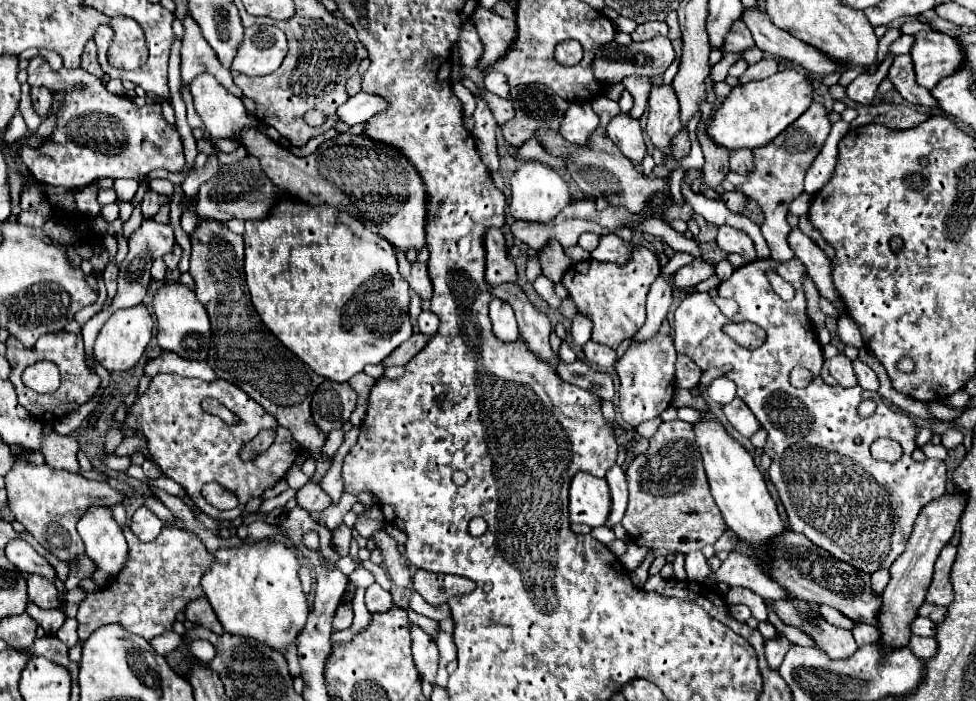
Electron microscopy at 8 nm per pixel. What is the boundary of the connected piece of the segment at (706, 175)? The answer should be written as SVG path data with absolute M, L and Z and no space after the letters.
M705 123L699 131L699 143L705 155L705 165L703 165L703 185L709 189L715 189L721 185L721 181L729 173L729 153L727 149L719 149L719 145L711 145L707 137L703 137Z

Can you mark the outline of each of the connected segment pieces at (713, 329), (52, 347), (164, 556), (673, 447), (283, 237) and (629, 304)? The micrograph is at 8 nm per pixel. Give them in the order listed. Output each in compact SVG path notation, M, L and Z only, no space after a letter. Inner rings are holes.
M757 259L751 261L739 269L727 279L721 281L717 287L719 297L727 297L737 301L739 313L729 319L725 317L719 307L715 305L713 297L709 293L689 293L681 305L675 311L675 349L677 353L687 355L697 363L701 371L711 367L723 367L725 377L731 379L737 385L737 397L747 403L747 407L753 411L753 415L759 419L761 427L767 431L769 439L765 443L765 453L771 457L769 467L769 479L777 487L779 499L785 507L787 521L791 531L803 533L809 541L813 541L817 547L829 551L833 557L853 565L855 569L861 569L865 573L873 573L879 567L891 567L891 563L905 551L913 523L919 515L919 511L936 498L942 496L946 491L947 469L943 461L913 461L911 453L915 449L915 423L909 419L907 413L891 409L879 393L871 393L861 389L859 385L843 389L843 387L831 387L821 379L821 345L815 335L813 323L807 319L805 307L807 299L801 289L803 279L803 263L799 259L793 259L787 265L779 265L773 259ZM767 269L773 269L777 275L781 275L787 283L795 287L795 297L791 301L783 301L773 289L767 279ZM737 321L751 321L765 329L767 339L757 349L745 349L737 345L729 335L725 335L723 327ZM793 367L803 367L811 371L813 381L805 389L795 389L789 383L789 373ZM863 399L873 399L877 403L877 411L861 419L857 415L857 405ZM877 437L891 437L901 443L903 455L895 463L877 461L869 453L869 445Z
M67 331L47 333L47 335L39 337L39 341L35 343L33 349L25 349L15 337L9 337L5 345L7 345L7 355L5 355L5 357L7 357L7 361L11 363L9 381L15 383L17 399L19 399L19 403L21 403L35 419L39 419L41 423L53 423L53 421L65 417L67 413L71 413L73 409L85 405L85 403L91 399L93 391L95 391L95 389L99 387L99 383L101 383L101 377L99 377L99 375L87 365L87 361L85 361L85 351L83 351L83 339L81 339L81 335L67 333ZM37 361L51 361L51 363L55 363L55 365L59 367L61 385L59 385L57 391L41 395L41 393L37 393L37 391L33 391L33 389L29 389L29 387L23 385L21 373L23 373L29 365L33 365L33 363L37 363Z
M165 527L151 543L139 541L131 529L123 529L123 533L129 545L127 571L107 585L107 589L99 589L81 601L77 613L81 641L83 637L89 637L93 629L107 623L117 623L151 641L153 637L171 631L177 613L181 613L193 599L203 597L201 577L211 569L215 557L203 549L203 543L193 533Z
M681 419L661 423L649 439L647 453L633 459L625 475L629 483L629 505L621 525L635 545L689 553L713 545L723 535L725 521L709 493L699 449L693 443L691 423Z
M279 197L267 217L245 221L243 237L245 279L253 307L269 331L321 377L349 381L365 365L381 363L413 335L409 319L411 295L407 281L397 271L397 251L383 237L365 229L353 215Z
M635 245L631 257L625 265L619 263L601 263L601 261L579 261L573 263L563 275L561 283L573 299L577 313L585 315L593 321L591 339L595 343L617 349L625 339L631 339L643 325L643 301L647 299L651 283L659 277L661 265L657 255L647 247Z

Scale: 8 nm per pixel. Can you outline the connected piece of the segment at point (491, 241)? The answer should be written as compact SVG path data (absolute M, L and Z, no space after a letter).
M491 229L487 233L487 265L485 265L485 277L491 287L515 283L517 281L517 269L513 261L507 257L505 237L501 231Z

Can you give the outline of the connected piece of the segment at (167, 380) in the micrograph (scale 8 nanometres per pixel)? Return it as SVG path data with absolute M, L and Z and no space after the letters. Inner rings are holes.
M155 375L149 383L149 389L141 397L137 397L129 413L133 415L127 415L125 427L129 427L131 431L141 431L145 435L149 459L159 465L163 475L177 481L189 493L189 497L193 497L195 505L199 505L201 511L217 521L237 519L249 499L261 497L265 489L271 489L287 475L301 449L301 445L293 441L291 433L277 425L275 417L271 417L245 391L225 379L203 381L187 379L181 375ZM205 397L221 399L221 403L239 417L239 423L227 425L223 419L205 413L201 409L201 399ZM261 429L277 429L273 445L267 451L261 451L257 457L243 461L243 445L251 441ZM211 481L223 485L237 495L237 509L219 511L201 497L201 487Z

